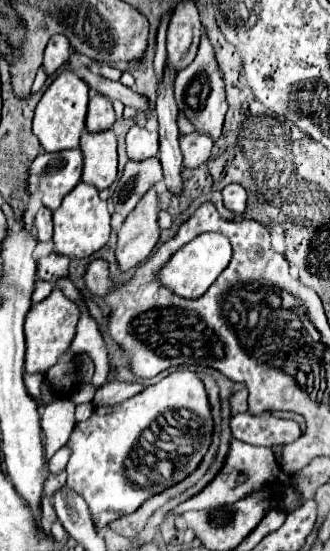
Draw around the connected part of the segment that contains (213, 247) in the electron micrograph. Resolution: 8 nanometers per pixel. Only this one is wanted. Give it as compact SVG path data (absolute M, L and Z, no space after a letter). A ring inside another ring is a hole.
M207 232L207 234L199 234L197 238L193 238L189 244L181 246L171 258L169 262L165 262L159 272L157 272L157 282L165 288L169 288L171 292L175 292L177 296L185 296L185 298L197 298L201 294L207 292L207 288L217 280L217 276L225 270L225 266L231 260L231 244L223 234L217 232Z

